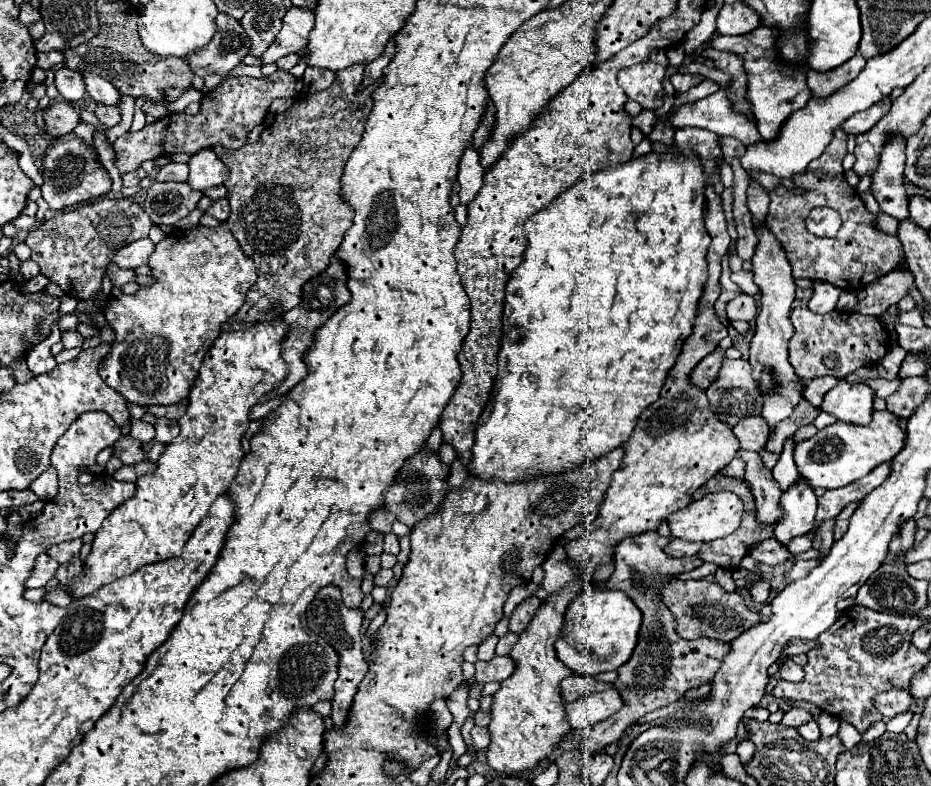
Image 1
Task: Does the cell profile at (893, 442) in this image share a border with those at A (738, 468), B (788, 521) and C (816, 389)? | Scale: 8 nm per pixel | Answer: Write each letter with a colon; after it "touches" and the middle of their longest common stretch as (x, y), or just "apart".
A: apart
B: touches (807, 483)
C: apart

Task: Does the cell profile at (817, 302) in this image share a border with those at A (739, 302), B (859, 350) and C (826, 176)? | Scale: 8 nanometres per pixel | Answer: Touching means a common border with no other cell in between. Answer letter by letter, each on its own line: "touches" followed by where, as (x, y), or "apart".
A: apart
B: touches (818, 313)
C: touches (829, 283)

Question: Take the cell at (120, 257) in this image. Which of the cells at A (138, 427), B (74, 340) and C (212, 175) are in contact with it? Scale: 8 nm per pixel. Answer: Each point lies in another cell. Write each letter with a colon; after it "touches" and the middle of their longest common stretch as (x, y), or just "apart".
A: apart
B: apart
C: apart

